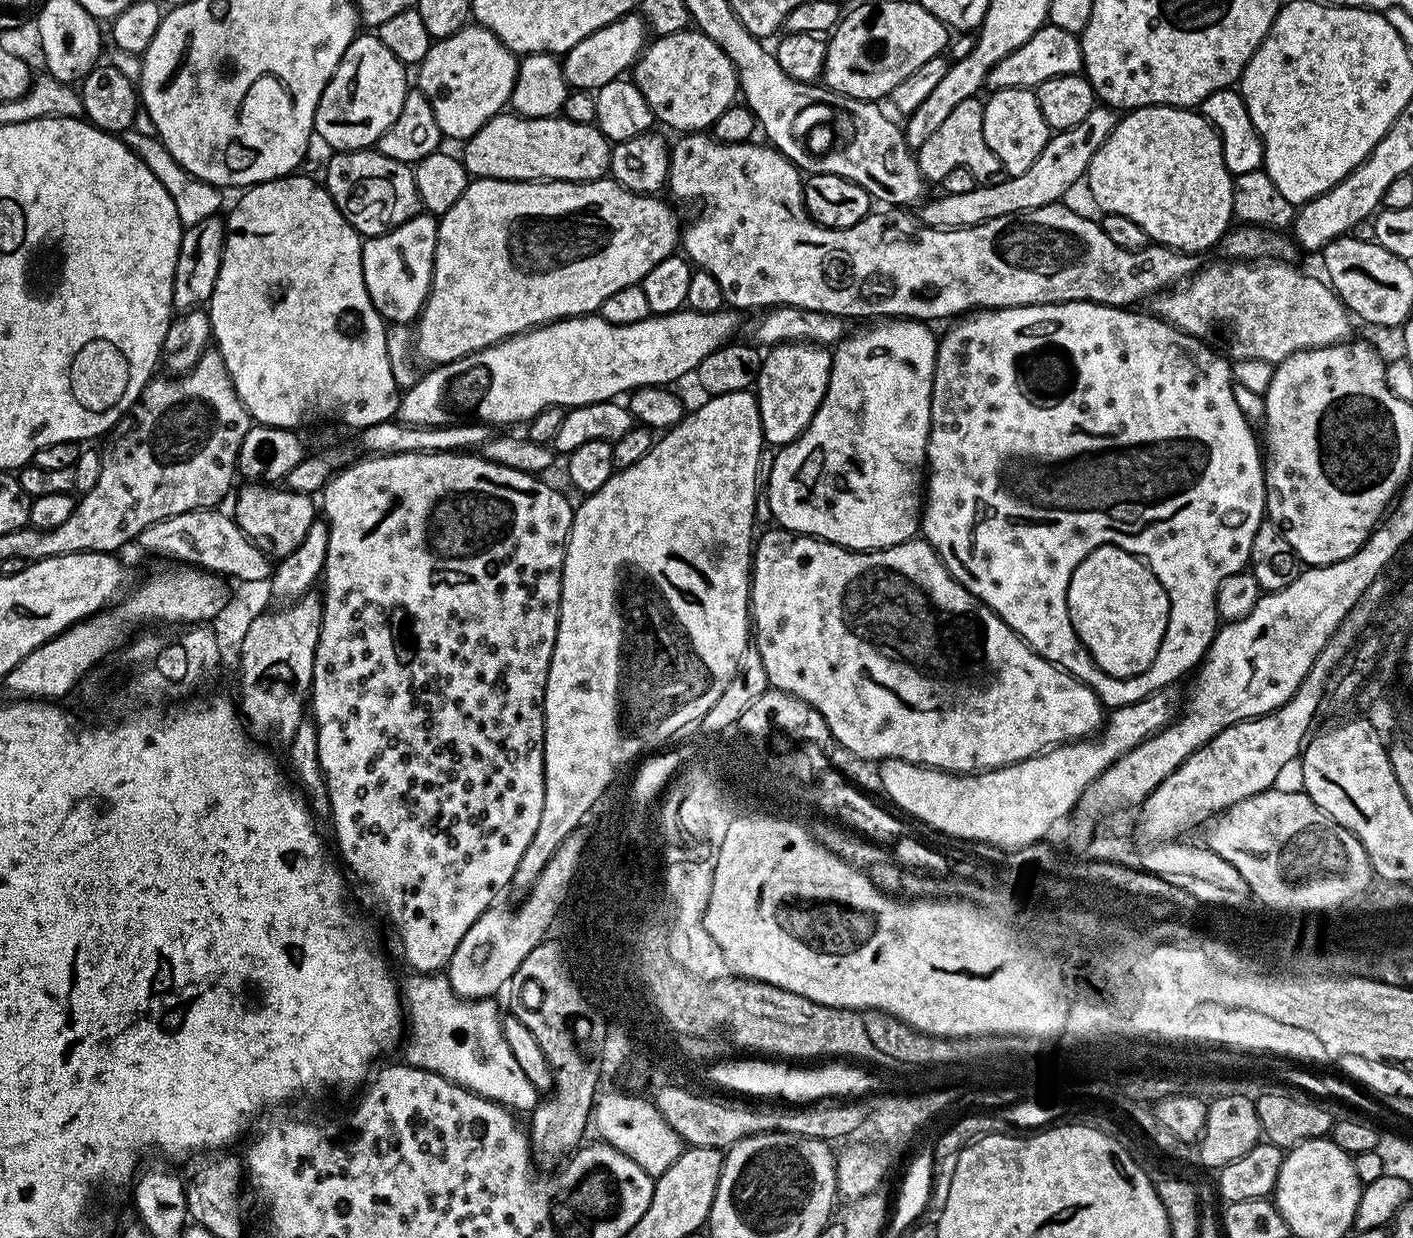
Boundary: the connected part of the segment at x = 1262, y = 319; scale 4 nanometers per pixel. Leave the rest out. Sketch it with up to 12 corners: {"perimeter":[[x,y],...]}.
{"perimeter":[[1284,262],[1201,267],[1151,315],[1275,366],[1345,343],[1336,290]]}

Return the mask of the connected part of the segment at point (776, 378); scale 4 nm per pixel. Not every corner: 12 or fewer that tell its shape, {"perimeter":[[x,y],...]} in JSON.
{"perimeter":[[767,349],[754,385],[765,445],[794,442],[826,394],[832,352]]}

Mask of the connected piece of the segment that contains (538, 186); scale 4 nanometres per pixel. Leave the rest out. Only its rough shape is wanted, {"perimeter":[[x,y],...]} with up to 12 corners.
{"perimeter":[[611,178],[473,179],[439,217],[425,365],[640,284],[682,223]]}

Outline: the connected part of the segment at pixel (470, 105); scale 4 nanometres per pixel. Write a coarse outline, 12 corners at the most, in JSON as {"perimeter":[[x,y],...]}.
{"perimeter":[[469,22],[436,40],[418,90],[467,142],[511,101],[517,53]]}

